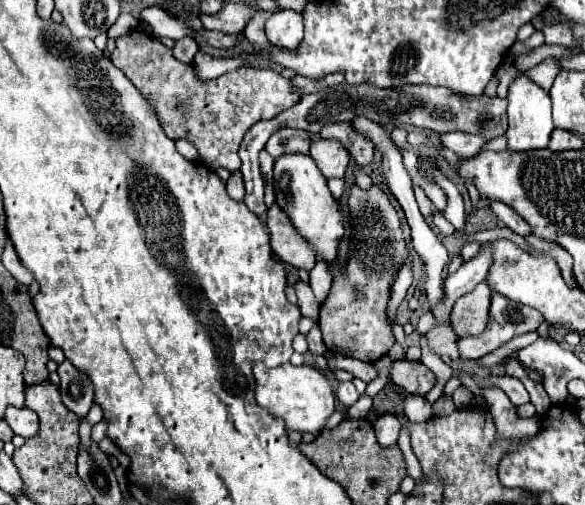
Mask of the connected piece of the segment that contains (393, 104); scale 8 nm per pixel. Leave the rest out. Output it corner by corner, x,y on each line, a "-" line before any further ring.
340,83
340,85
324,87
316,93
304,95
298,105
282,111
280,115
276,115
272,119
262,119
246,131
242,145
240,145
240,159
242,159
240,173
242,173
244,183
246,183
244,203
256,215
262,215
266,211
264,181
262,181
260,167
258,167
258,151
262,151
266,141
270,139
270,135
282,127
304,129
304,131
316,135
326,125
344,123
356,115
366,115
372,121
382,123
382,125
398,125
398,123
400,125
414,125
420,129
432,129
436,133
466,131
466,133
482,133
484,137
494,139
494,137
504,135
508,129
506,105
508,105
508,101
500,99
500,97
460,95
460,93
454,93
452,89
430,87
430,85
402,85
398,89
396,87
394,89
374,89
372,85

